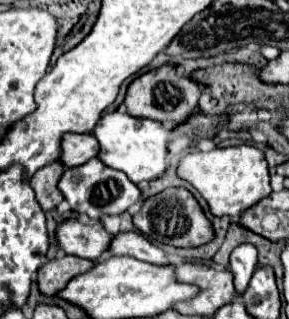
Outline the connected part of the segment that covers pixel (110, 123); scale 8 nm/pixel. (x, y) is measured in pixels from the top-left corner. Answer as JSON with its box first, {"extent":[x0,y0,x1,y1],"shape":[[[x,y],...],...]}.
{"extent":[93,112,171,184],"shape":[[[111,112],[97,122],[93,134],[101,144],[99,158],[103,160],[103,164],[123,170],[131,182],[139,184],[143,180],[157,180],[165,174],[171,132],[157,120],[143,120],[121,112]]]}

